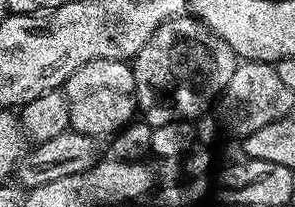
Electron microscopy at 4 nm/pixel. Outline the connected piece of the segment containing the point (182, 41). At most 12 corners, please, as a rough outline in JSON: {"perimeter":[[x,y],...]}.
{"perimeter":[[196,16],[132,61],[141,119],[209,113],[240,64]]}

